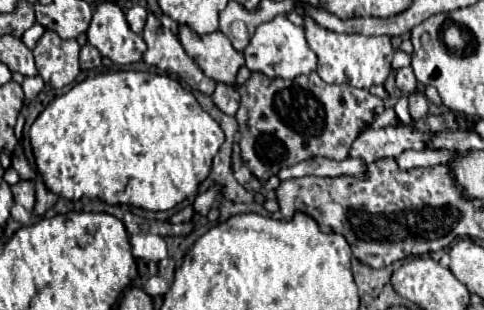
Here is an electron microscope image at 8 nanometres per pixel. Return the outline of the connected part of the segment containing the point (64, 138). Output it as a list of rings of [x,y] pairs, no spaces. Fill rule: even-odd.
[[[133,70],[110,71],[75,84],[37,116],[29,138],[37,170],[51,192],[69,200],[87,196],[107,204],[131,204],[153,212],[171,210],[185,198],[195,196],[225,140],[219,124],[201,108],[191,90],[185,90],[165,74]],[[155,168],[159,168],[159,182],[169,182],[171,188],[155,188]]]

